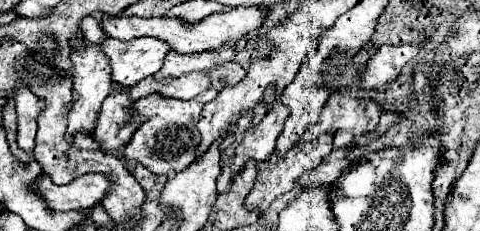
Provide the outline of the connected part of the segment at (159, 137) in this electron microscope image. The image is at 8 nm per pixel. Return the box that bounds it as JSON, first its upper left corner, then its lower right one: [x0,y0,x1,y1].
[125,90,217,174]

